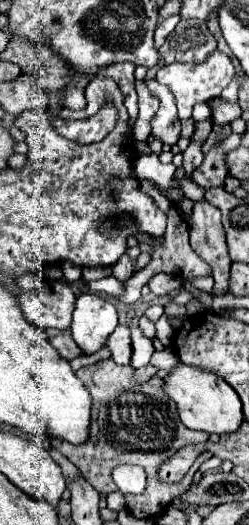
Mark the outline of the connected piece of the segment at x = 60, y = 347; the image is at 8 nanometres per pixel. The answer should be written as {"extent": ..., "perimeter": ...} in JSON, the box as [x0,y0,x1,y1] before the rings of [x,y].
{"extent":[51,336,83,360],"perimeter":[[[57,336],[57,338],[51,338],[51,344],[57,348],[57,352],[65,358],[65,360],[73,360],[73,358],[79,358],[83,356],[83,352],[77,348],[75,340],[71,336]]]}

